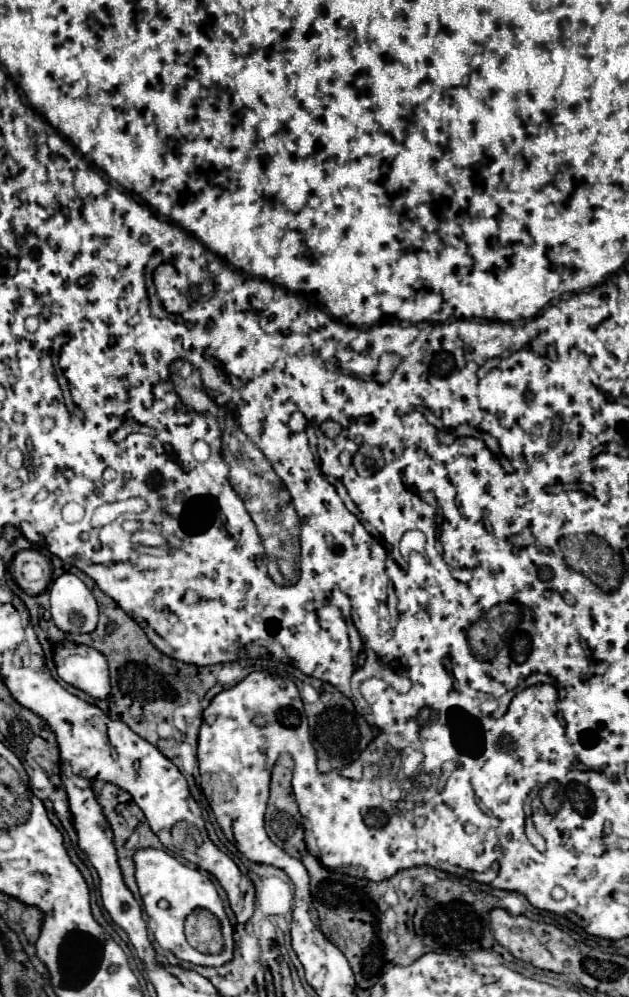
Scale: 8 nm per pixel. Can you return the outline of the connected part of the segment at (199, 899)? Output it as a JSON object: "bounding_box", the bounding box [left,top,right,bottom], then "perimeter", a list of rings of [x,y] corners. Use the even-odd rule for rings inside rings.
{"bounding_box":[133,848,233,966],"perimeter":[[[159,848],[137,850],[133,860],[135,860],[135,880],[137,880],[137,886],[139,886],[139,892],[141,892],[143,908],[147,912],[147,916],[155,922],[155,940],[159,942],[159,946],[163,950],[171,950],[179,960],[185,960],[185,962],[191,962],[191,964],[221,966],[221,964],[229,962],[231,956],[233,956],[233,928],[231,928],[231,924],[225,916],[221,898],[219,898],[213,882],[207,876],[203,876],[197,868],[185,866],[183,862],[179,862],[177,858],[173,858],[171,854],[167,854],[165,850],[159,850]],[[159,900],[167,900],[167,908],[159,908],[157,906]],[[193,908],[207,908],[215,916],[219,916],[219,922],[223,926],[223,942],[225,942],[223,952],[201,954],[187,944],[185,934],[183,934],[183,920]]]}

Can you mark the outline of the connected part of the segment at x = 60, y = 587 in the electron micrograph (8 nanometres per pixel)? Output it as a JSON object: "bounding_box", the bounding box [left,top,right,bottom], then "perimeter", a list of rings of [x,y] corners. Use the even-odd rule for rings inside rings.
{"bounding_box":[49,574,97,632],"perimeter":[[[61,574],[49,588],[50,612],[65,632],[93,632],[97,624],[97,602],[75,574]]]}

